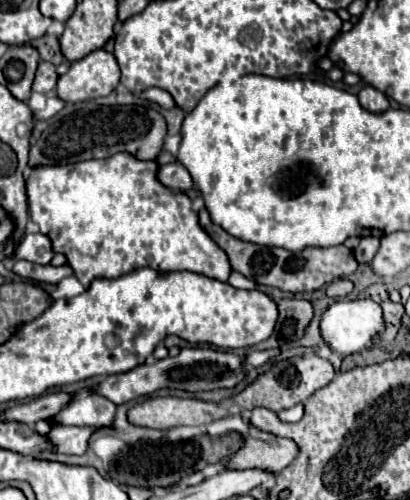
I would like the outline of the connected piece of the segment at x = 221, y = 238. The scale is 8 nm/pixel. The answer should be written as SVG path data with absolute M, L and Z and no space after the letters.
M186 191L190 197L194 197L194 209L198 211L200 217L200 225L204 227L204 231L208 231L208 235L226 251L230 265L234 271L240 271L242 275L254 279L260 285L270 285L270 287L278 287L284 291L316 291L326 283L332 283L336 279L342 279L344 275L350 275L356 271L358 263L354 259L354 253L350 249L346 249L344 245L336 245L336 247L308 247L302 249L298 253L292 253L288 249L280 249L280 247L262 247L262 245L252 245L248 241L240 241L236 237L232 237L230 233L224 233L224 229L220 229L220 225L212 225L212 219L208 217L208 209L204 209L202 197L192 191Z

